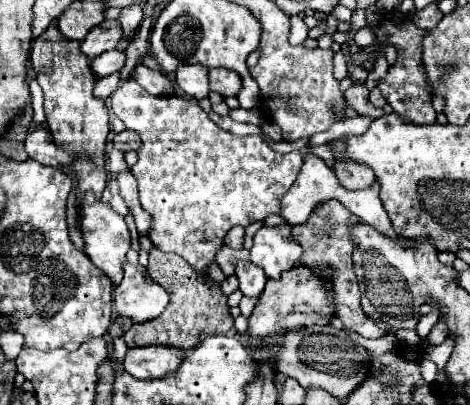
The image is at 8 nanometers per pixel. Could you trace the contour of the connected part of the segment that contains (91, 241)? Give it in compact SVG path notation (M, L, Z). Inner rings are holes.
M87 197L81 201L79 205L79 213L81 213L81 233L83 233L83 241L85 241L85 253L87 257L93 261L93 265L97 265L111 281L113 285L119 285L119 281L123 279L123 261L125 261L125 253L131 247L131 237L129 237L129 229L123 221L123 217L119 213L113 211L113 207L109 207L107 203L103 203L101 199L93 197L93 201L87 201Z

